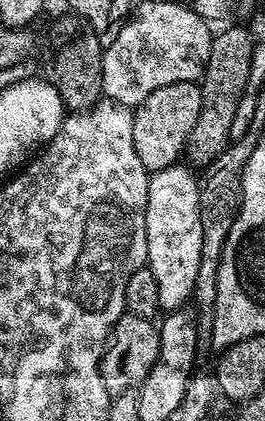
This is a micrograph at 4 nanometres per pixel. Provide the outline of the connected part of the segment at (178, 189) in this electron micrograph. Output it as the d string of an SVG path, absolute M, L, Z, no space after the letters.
M176 165L154 172L147 181L147 263L157 281L159 306L167 313L188 306L195 293L197 265L201 265L200 180L194 174L188 166Z

